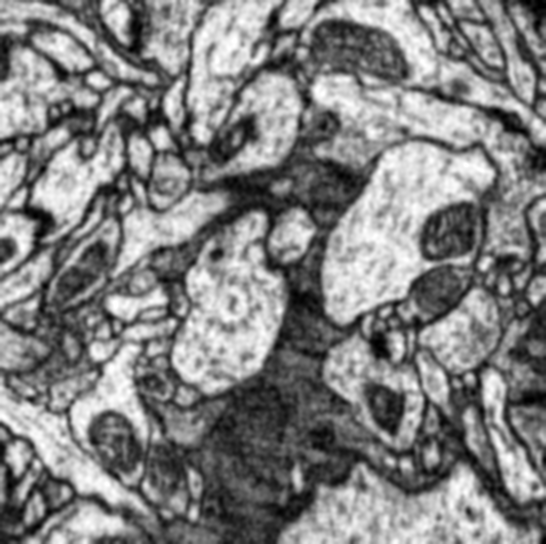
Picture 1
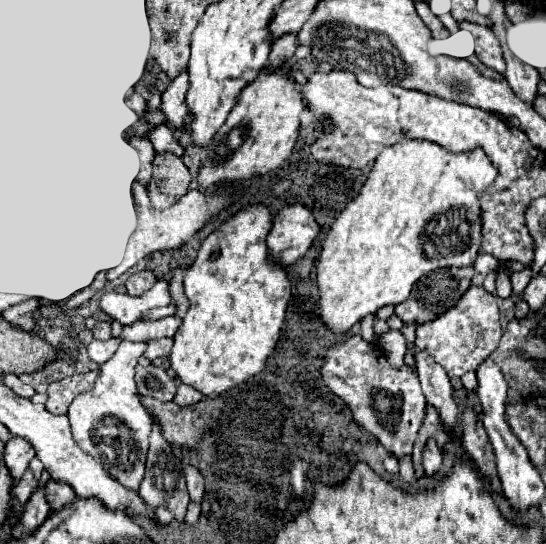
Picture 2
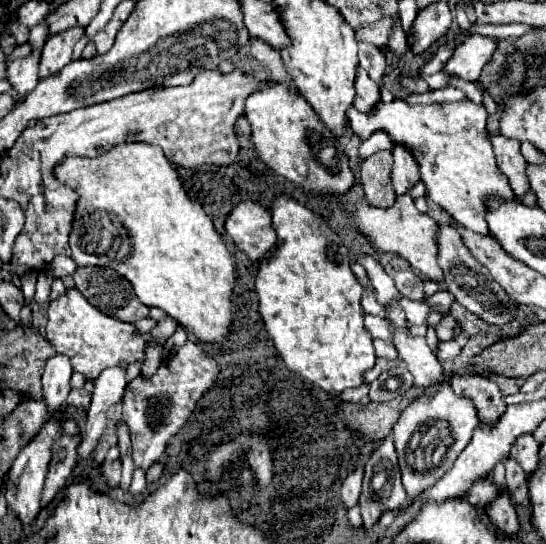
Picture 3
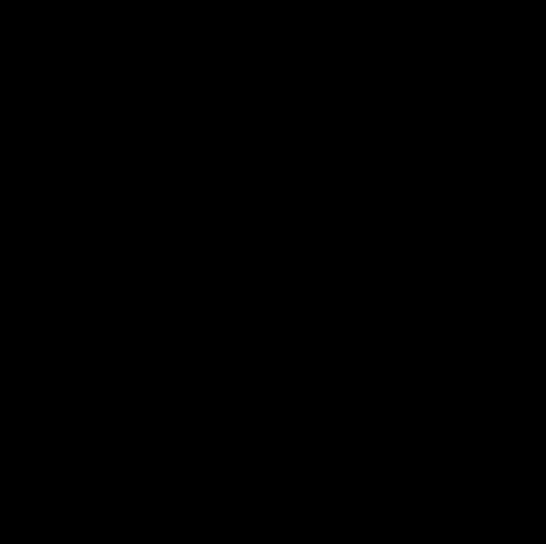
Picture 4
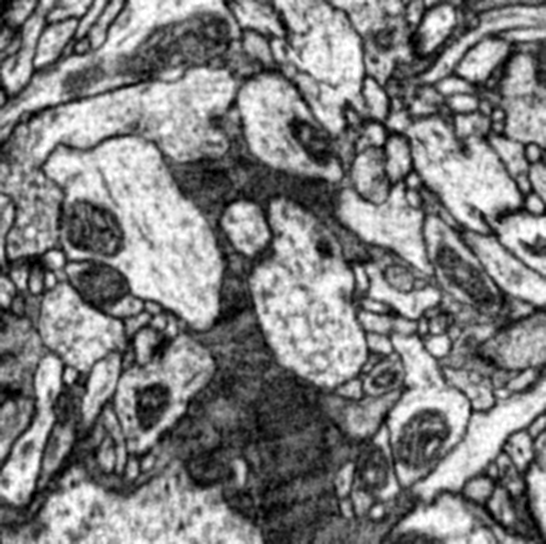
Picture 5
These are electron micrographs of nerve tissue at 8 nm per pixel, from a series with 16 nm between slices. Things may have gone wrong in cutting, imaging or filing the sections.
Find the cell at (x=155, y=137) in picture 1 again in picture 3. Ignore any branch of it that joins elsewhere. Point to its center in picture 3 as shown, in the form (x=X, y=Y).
(x=378, y=142)

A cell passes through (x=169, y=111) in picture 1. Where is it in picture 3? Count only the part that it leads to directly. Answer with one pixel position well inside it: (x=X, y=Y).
(x=366, y=90)

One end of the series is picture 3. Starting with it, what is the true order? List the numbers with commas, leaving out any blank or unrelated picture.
3, 5, 2, 1

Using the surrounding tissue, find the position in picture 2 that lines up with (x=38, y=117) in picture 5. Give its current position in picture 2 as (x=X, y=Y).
(x=500, y=122)

